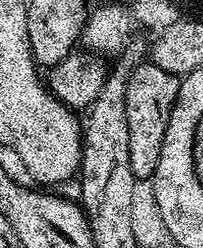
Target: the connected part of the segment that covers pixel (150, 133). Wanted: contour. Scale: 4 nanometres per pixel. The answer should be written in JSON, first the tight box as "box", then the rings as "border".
{"box":[126,64,181,179],"border":[[[152,64],[135,66],[126,90],[126,112],[128,147],[130,149],[131,172],[138,179],[152,179],[159,164],[159,152],[163,148],[163,136],[167,132],[169,117],[181,87],[178,75],[163,72],[163,68]]]}

